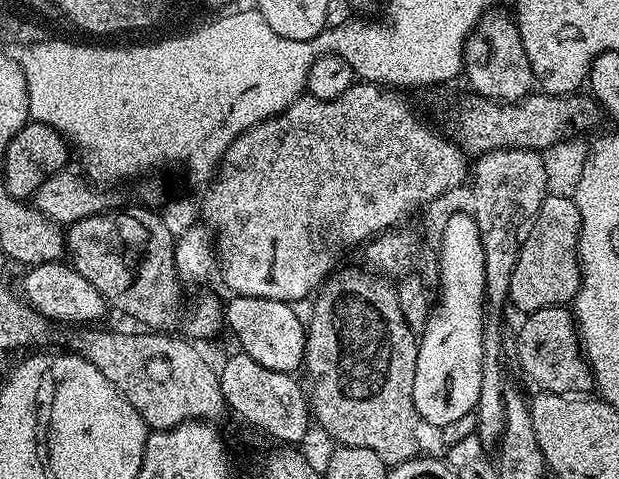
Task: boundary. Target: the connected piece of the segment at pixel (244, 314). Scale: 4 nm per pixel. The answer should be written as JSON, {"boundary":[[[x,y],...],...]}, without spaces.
{"boundary":[[[232,297],[225,306],[225,326],[239,341],[238,349],[247,354],[261,368],[273,368],[273,372],[290,374],[304,365],[307,347],[307,328],[304,319],[290,302],[278,302],[268,298]]]}

